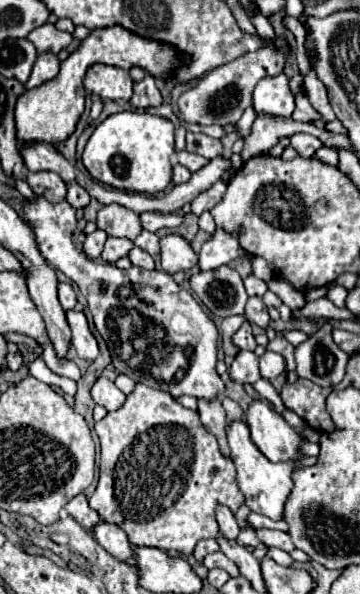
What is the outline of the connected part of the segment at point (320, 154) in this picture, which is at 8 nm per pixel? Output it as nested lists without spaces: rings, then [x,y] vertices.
[[[321,146],[321,148],[313,154],[313,160],[319,160],[319,162],[329,164],[329,166],[339,166],[339,152],[337,152],[335,148]]]

